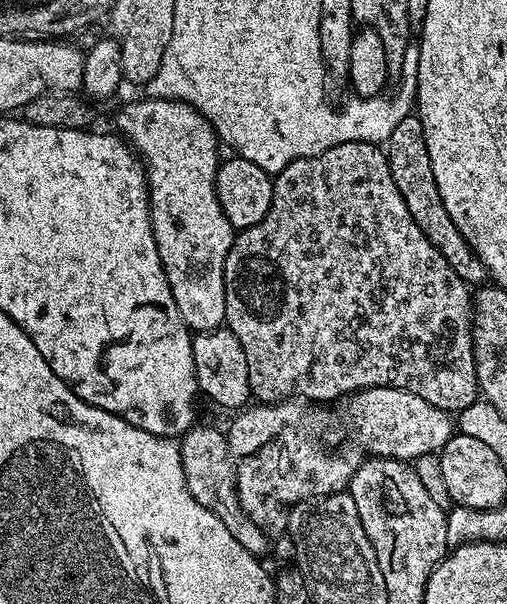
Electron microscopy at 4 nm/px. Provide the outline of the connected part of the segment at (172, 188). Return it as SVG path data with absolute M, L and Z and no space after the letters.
M141 97L138 103L127 104L117 115L117 127L116 130L143 160L145 182L149 184L149 216L153 236L175 305L179 305L179 313L190 332L214 331L225 321L225 262L235 234L235 228L227 221L217 196L217 132L213 124L191 105L180 103L177 99L148 97Z

